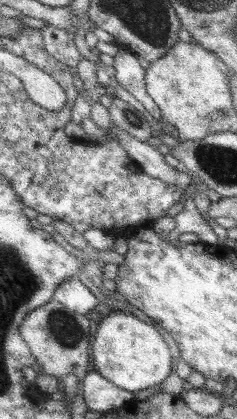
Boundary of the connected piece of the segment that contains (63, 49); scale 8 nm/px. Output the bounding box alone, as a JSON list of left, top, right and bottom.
[40,25,82,67]

